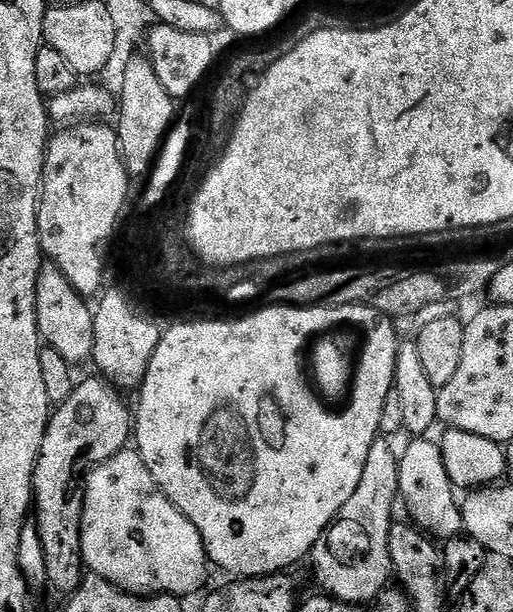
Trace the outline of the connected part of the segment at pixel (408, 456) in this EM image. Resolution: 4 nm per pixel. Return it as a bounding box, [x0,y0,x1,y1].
[399,437,464,541]

